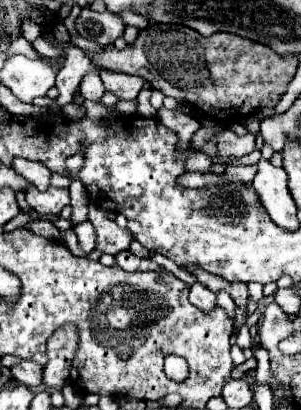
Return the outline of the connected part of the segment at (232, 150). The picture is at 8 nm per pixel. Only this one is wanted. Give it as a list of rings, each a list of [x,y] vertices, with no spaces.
[[[224,130],[216,136],[216,142],[218,142],[218,156],[212,162],[224,162],[224,158],[240,158],[250,154],[256,144],[256,134],[238,136],[230,130]]]

